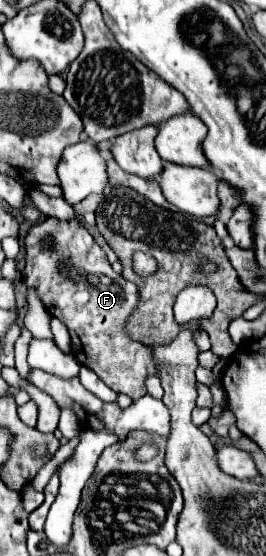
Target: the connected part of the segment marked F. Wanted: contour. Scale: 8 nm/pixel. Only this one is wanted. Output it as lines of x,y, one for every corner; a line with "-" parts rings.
45,218
25,236
27,286
35,288
51,316
57,316
71,334
71,350
79,364
91,368
109,388
133,400
147,394
145,380
157,374
151,348
131,340
125,322
139,302
139,290
115,274
105,252
79,220

